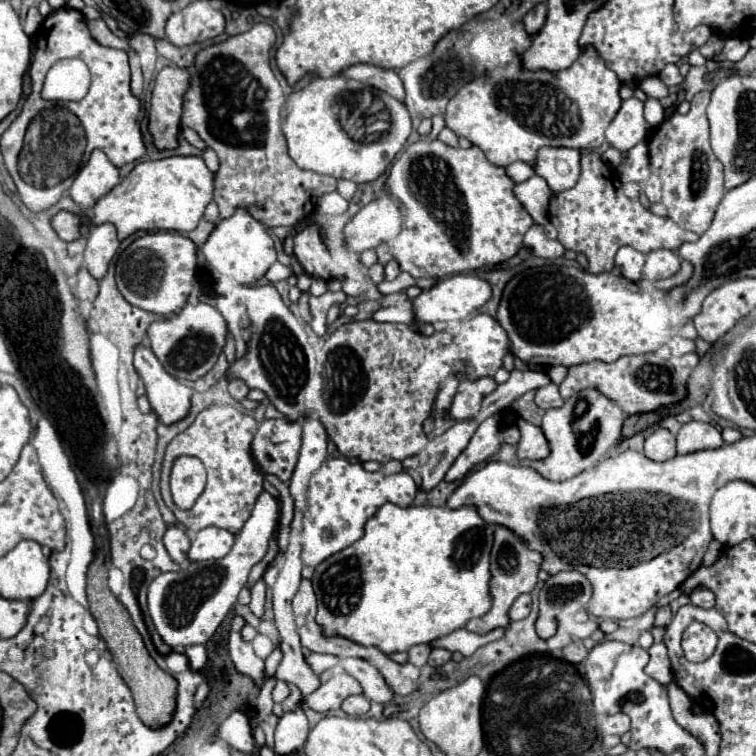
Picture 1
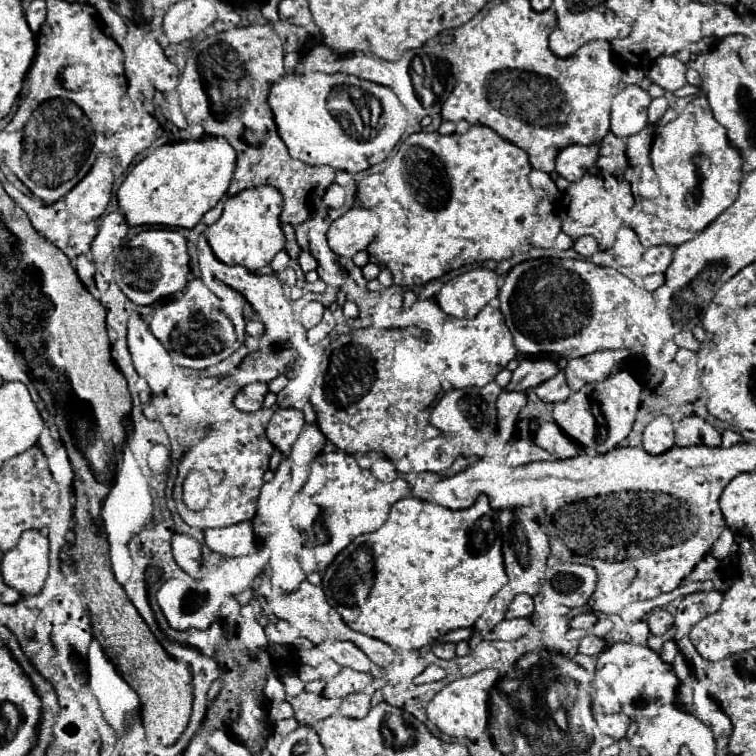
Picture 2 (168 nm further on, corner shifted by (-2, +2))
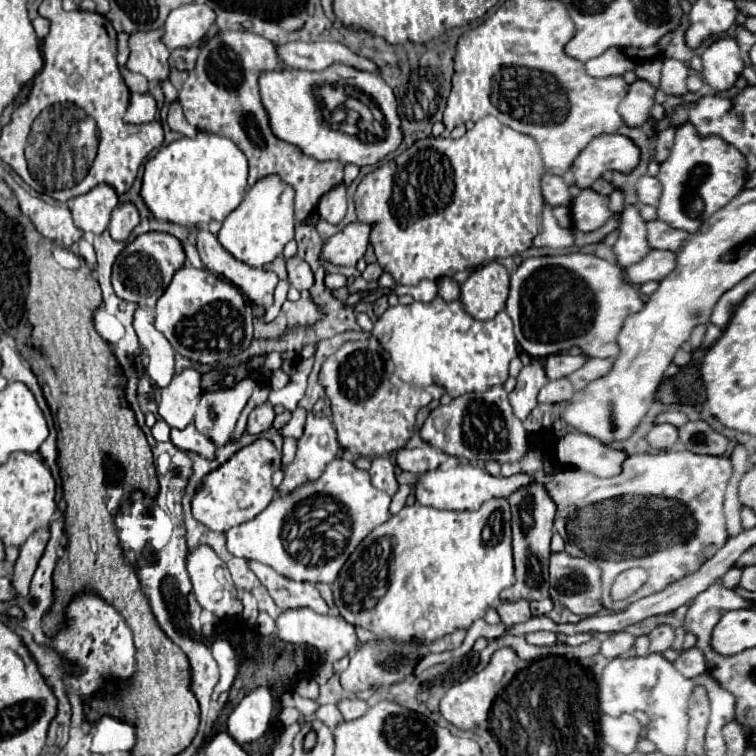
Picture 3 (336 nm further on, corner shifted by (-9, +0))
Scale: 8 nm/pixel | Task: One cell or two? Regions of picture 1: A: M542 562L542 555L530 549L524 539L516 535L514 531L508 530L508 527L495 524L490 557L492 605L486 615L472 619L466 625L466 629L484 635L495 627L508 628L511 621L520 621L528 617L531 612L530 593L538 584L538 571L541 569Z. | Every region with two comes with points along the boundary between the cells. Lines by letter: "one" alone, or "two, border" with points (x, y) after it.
A: two, border (529, 594), (522, 593), (511, 603), (507, 610), (510, 621)

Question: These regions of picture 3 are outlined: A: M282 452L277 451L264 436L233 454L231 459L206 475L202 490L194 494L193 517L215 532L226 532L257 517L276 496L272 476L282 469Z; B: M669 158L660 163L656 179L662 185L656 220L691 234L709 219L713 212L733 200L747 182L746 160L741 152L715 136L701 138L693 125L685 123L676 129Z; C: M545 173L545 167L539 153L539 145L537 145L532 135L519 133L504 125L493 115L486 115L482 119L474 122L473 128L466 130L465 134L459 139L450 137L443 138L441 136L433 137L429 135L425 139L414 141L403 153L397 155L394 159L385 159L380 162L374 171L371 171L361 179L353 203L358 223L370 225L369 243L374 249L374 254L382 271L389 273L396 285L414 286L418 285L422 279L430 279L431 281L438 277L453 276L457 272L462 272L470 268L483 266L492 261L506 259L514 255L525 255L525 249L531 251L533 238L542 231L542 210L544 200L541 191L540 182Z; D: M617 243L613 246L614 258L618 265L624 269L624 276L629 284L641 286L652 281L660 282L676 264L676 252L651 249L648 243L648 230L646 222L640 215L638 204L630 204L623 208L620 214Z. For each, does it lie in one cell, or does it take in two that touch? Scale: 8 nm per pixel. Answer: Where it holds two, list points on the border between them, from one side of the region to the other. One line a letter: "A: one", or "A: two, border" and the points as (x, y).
A: one
B: one
C: one
D: two, border (651, 250), (637, 262), (624, 270)

